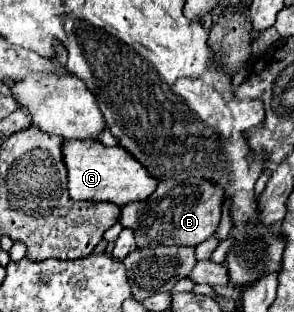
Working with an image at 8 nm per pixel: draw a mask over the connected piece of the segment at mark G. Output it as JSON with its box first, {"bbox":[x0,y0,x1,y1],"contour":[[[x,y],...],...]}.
{"bbox":[64,140,156,206],"contour":[[[64,140],[64,164],[68,168],[68,192],[72,200],[92,200],[92,202],[114,202],[124,206],[134,200],[144,200],[156,190],[156,180],[146,172],[140,162],[136,162],[124,148],[120,146],[102,146],[98,140]]]}

